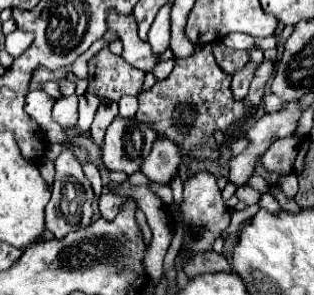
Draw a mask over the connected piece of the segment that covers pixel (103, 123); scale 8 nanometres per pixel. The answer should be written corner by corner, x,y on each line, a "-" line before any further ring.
103,99
103,101
99,103
95,121
93,121
93,125
91,125
91,135
93,135
93,141
95,141
97,147
103,145
105,131
107,131
107,127
111,125
111,121
113,121
115,117
117,117
117,101

